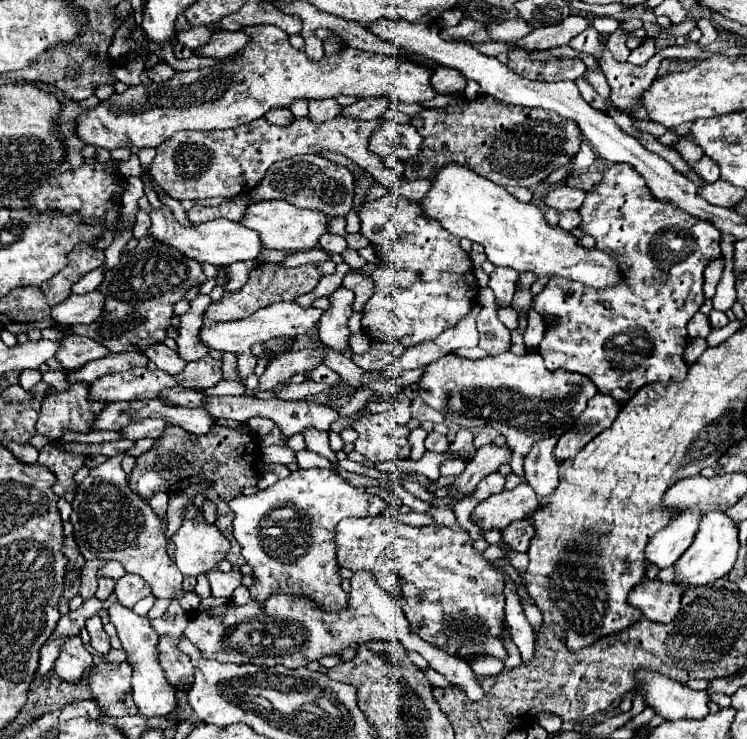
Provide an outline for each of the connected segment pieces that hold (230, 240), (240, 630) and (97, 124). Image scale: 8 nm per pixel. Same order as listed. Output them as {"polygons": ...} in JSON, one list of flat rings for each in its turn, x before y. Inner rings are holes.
{"polygons":[[[154,209,150,213,152,219,152,227,148,229,148,233,152,237,156,237,158,241,168,243,170,247,180,249,186,257,196,259,198,263,212,263,212,265,230,265,234,261,246,261,246,259,256,259,262,251,262,241,260,235,256,235,254,229,244,227,242,223,234,223,230,219,214,219,210,223,202,223,202,225,194,225,190,229,182,227,170,209,158,211]],[[366,571,352,575,348,607,340,613,322,611,320,605,306,595,272,595,266,601,250,601,246,605,228,603,208,611,196,611,190,615,188,627,182,637,188,637,204,659,238,665,254,663,260,667,284,665,290,669,306,667,310,661,326,655,340,657,348,647,362,645,372,639,402,641,408,651,418,651,430,663,430,667,442,673,452,685,462,687,470,701,482,701,486,695,478,675,470,669,466,661,454,655,446,655,444,651,438,651,438,647,430,647,430,643,410,633,402,607,382,587,378,587,376,579],[282,635,294,637,294,647,288,649,288,653,284,655,280,653,276,643]],[[256,25,256,27,246,27,244,31,252,37,252,41,244,47,244,51,240,51,240,53,244,53,242,59,238,59,238,61,226,61,226,65,222,65,222,67,206,67,206,69,176,73,174,79,170,79,170,81,166,81,166,83,160,83,160,85,148,83,148,85,128,87,128,89,122,91,122,93,114,93,110,99,102,101,98,107,94,107,94,109,90,109,88,113,80,115,80,119,78,119,78,129,76,129,78,137,84,139,84,141,90,143,90,145,104,147,104,149,108,149,108,151,110,151,110,149,120,149,120,147,124,147,124,149,130,149,130,147,138,147,138,149,140,149,140,147,158,147,160,143,164,143,166,139,170,139,170,137,172,137,176,131,180,131,180,129,194,129,194,131,230,129,230,127,236,127,236,125,242,125,242,123,250,123,250,121,262,117,262,115,264,115,268,109,272,109,272,107,290,107,290,103,292,103,294,99,300,99,300,97,304,97,304,99,326,99,326,97,336,97,336,95,352,95,352,97,380,97,380,95,392,95,392,99,398,99,398,101,424,103,424,101,430,101,430,99,434,99,434,97,438,95,436,89,434,89,432,83,430,83,434,71,432,71,430,67,424,67,424,65,418,65,418,63,400,59,400,57,384,57,384,59,380,59,380,55,376,55,376,53,368,53,368,51,360,51,360,49,354,49,354,47,344,45,342,51,338,51,338,53,334,53,334,55,330,55,330,57,322,57,318,63,314,63,314,61,310,61,310,59,306,57,304,51,294,49,294,47,288,43,288,35,286,35,282,29,274,27,274,25]]]}

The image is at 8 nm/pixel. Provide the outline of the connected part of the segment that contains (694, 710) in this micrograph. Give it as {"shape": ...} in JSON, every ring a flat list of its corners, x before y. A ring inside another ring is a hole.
{"shape":[[638,671,636,689,646,697,646,703,668,721,704,719,708,711,706,691,692,691,654,671]]}

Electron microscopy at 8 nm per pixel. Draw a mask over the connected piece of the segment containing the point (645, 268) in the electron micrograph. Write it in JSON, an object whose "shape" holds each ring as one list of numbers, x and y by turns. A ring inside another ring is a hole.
{"shape":[[628,163,612,165,602,183,598,183,584,199,582,223,588,235,596,237,596,247,606,249,618,259,620,267,626,271,626,285,614,291,590,291,582,283,570,283,568,279,550,279,544,291,534,299,534,309,540,315,554,315,558,323,548,327,538,353,550,371,566,369,584,373,598,385,598,391,614,395,620,403,626,403,642,385,646,383,668,383,682,381,688,373,688,363,684,361,684,349,688,345,686,323,704,303,702,291,702,271,704,267,720,257,720,233,712,223,694,219,686,211,678,211,668,203,654,197,642,175]]}

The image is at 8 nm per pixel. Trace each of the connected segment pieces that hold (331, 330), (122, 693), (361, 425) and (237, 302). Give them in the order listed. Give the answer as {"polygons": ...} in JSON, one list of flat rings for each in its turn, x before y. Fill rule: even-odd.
{"polygons":[[[338,287,328,299,330,299,330,309,324,311,318,323,320,341,334,351,342,351,350,347,348,345,348,337,350,337,348,317,352,315,354,291,346,287]],[[98,663,90,669,90,687,98,705,112,717,134,715,132,701,132,665,124,663]],[[394,411,364,415,354,423,358,439,354,441,354,451,362,453,372,463,408,459,408,429,394,421]],[[264,263,250,271,248,283,238,293,224,293,224,297,218,303,210,303,204,317,212,321,236,321,244,319,250,313,256,313,262,307,268,307,278,301,294,301,296,297,304,293,312,293,318,285,320,271,314,265,300,265,300,267,278,267,276,263]]]}

